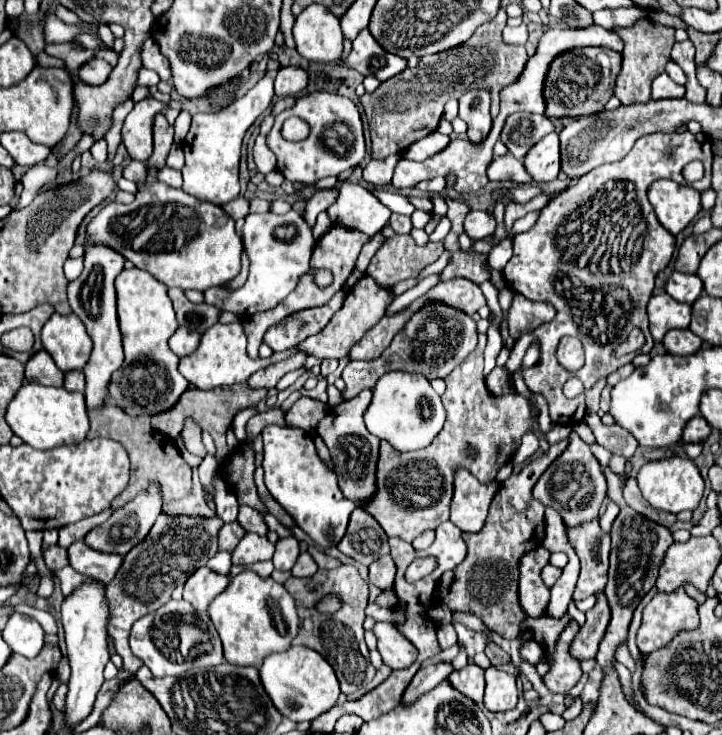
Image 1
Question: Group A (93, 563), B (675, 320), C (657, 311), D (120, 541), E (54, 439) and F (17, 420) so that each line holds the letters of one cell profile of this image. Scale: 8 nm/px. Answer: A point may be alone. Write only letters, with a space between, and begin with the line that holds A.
A
B C
D
E F

